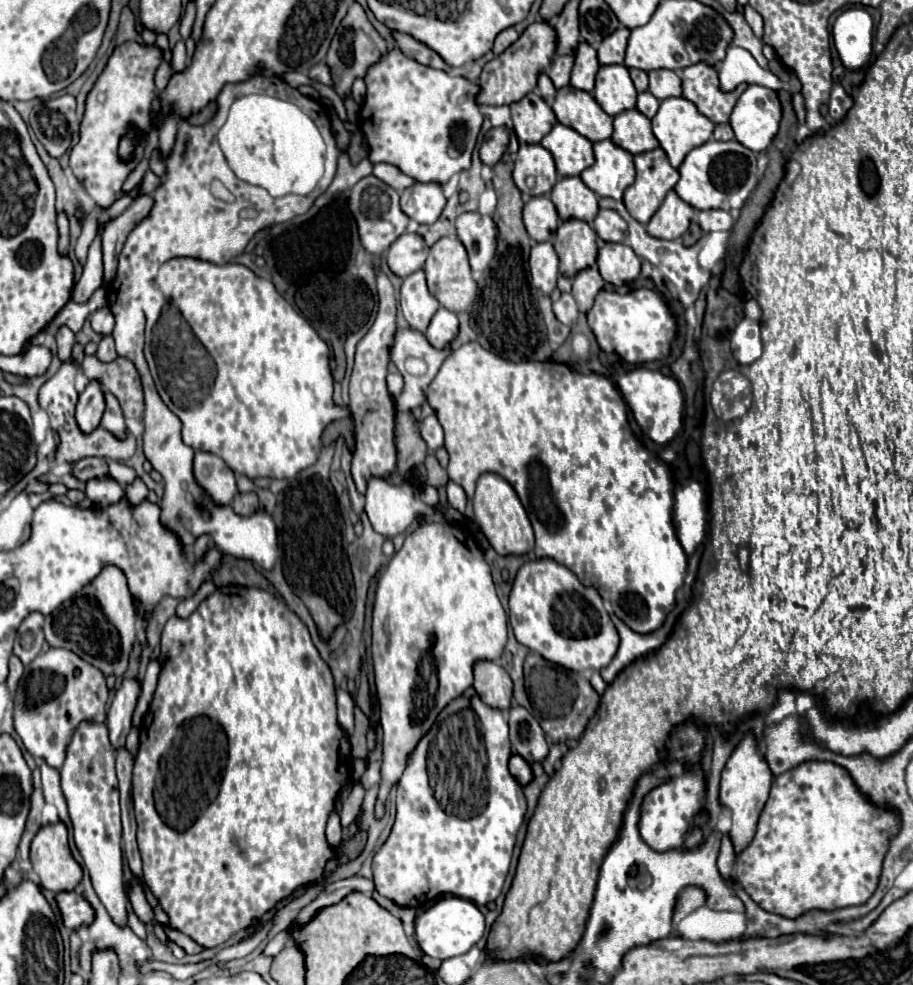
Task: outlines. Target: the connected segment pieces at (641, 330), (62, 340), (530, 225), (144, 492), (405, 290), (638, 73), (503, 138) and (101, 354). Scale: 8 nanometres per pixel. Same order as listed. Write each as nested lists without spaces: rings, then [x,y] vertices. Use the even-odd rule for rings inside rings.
[[[638,288],[626,294],[600,290],[586,316],[600,348],[604,352],[616,352],[622,360],[634,366],[668,358],[678,332],[676,316],[668,308],[666,300],[650,288]]]
[[[60,328],[58,334],[56,334],[56,342],[58,342],[58,358],[62,362],[66,362],[70,358],[70,354],[72,354],[72,346],[76,342],[74,332],[68,330],[68,328]]]
[[[532,196],[524,204],[524,226],[536,242],[550,240],[560,224],[556,206],[548,196]]]
[[[136,478],[134,482],[130,482],[130,484],[124,486],[124,494],[126,494],[126,498],[128,498],[128,502],[130,502],[132,506],[138,506],[140,502],[146,500],[146,496],[148,496],[148,486],[142,482],[142,478]]]
[[[418,270],[410,274],[408,278],[404,278],[402,288],[400,288],[400,304],[402,304],[402,314],[408,320],[410,328],[426,332],[440,304],[428,292],[424,270]]]
[[[632,68],[632,70],[630,70],[630,78],[632,78],[632,82],[634,82],[634,86],[636,86],[638,92],[648,90],[648,74],[646,74],[644,70]]]
[[[500,126],[500,128],[492,128],[488,134],[486,134],[486,140],[480,148],[480,158],[484,164],[488,166],[494,166],[502,154],[506,152],[508,148],[508,140],[510,140],[510,130],[508,126]]]
[[[104,336],[104,338],[102,338],[102,342],[98,344],[96,356],[98,356],[98,360],[102,360],[102,362],[112,362],[112,360],[118,358],[118,354],[116,354],[116,350],[114,350],[114,340],[112,340],[112,336]]]

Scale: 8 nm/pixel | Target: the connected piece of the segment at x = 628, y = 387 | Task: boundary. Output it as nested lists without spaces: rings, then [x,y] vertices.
[[[636,368],[628,374],[624,374],[616,384],[618,384],[618,390],[622,392],[626,404],[630,406],[636,422],[640,424],[642,432],[646,436],[650,436],[656,444],[668,444],[682,426],[684,398],[682,398],[678,382],[660,372],[654,372],[648,368]]]

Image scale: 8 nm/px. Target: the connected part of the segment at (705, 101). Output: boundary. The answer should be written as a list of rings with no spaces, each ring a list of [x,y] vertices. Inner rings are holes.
[[[706,64],[688,66],[680,72],[684,98],[692,100],[698,110],[708,116],[714,124],[722,124],[730,120],[736,98],[745,90],[748,84],[743,83],[730,94],[724,94],[718,84],[718,72]]]

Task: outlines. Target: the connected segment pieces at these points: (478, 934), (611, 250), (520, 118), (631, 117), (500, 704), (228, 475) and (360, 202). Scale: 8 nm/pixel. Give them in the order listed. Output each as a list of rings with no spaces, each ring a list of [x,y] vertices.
[[[448,896],[438,900],[422,916],[416,918],[416,940],[418,940],[418,946],[424,950],[424,954],[438,960],[446,960],[468,952],[482,938],[484,928],[486,928],[484,916],[474,902],[458,896]]]
[[[606,242],[598,252],[598,270],[614,286],[632,282],[640,274],[640,258],[626,244]]]
[[[534,92],[526,94],[520,102],[510,104],[514,132],[520,142],[538,144],[558,122],[554,110],[546,104],[546,100]]]
[[[636,108],[624,110],[618,116],[614,116],[612,140],[630,154],[642,154],[660,146],[656,142],[656,136],[652,134],[650,120]]]
[[[480,660],[474,664],[474,688],[484,704],[498,710],[510,706],[512,680],[498,662]]]
[[[196,452],[194,478],[218,506],[232,504],[232,498],[238,492],[234,472],[224,464],[220,456],[210,452]]]
[[[366,176],[362,180],[358,180],[352,190],[350,190],[350,210],[358,222],[358,232],[360,232],[360,240],[362,246],[366,248],[366,252],[380,256],[388,250],[388,246],[402,234],[406,232],[406,224],[408,224],[408,216],[402,212],[400,208],[400,196],[396,190],[392,190],[386,182],[380,182],[376,176]]]

